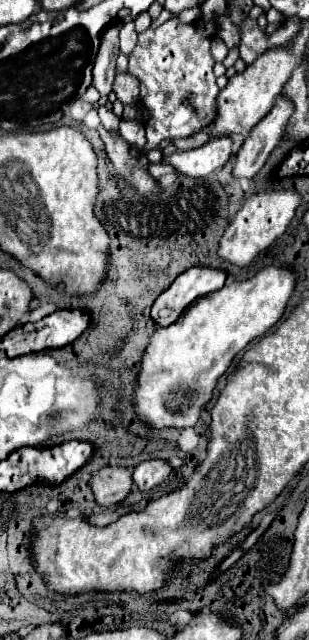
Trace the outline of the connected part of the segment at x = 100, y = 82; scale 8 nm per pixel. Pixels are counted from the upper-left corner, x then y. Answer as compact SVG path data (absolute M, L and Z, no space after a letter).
M123 24L111 26L105 30L99 54L95 58L93 66L93 84L99 90L99 94L107 96L111 92L113 80L115 80L115 60L119 56L119 30Z

